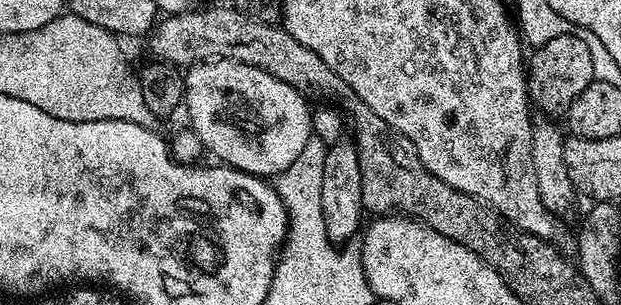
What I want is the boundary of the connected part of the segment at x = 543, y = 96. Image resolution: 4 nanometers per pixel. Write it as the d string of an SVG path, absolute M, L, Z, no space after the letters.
M560 34L560 38L552 38L552 42L544 42L544 46L533 49L528 56L528 91L533 107L543 112L546 118L565 117L566 111L584 94L584 90L594 80L592 54L580 38Z

